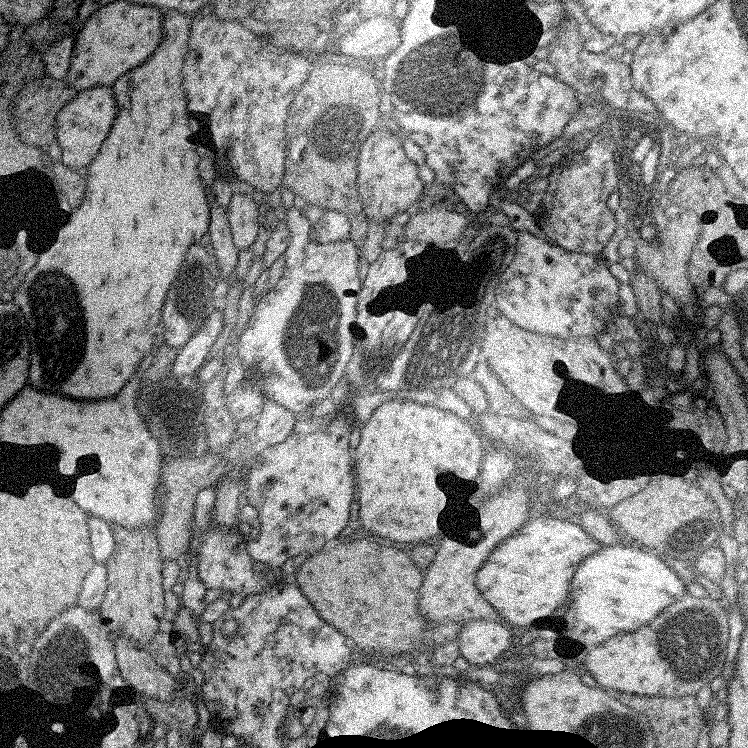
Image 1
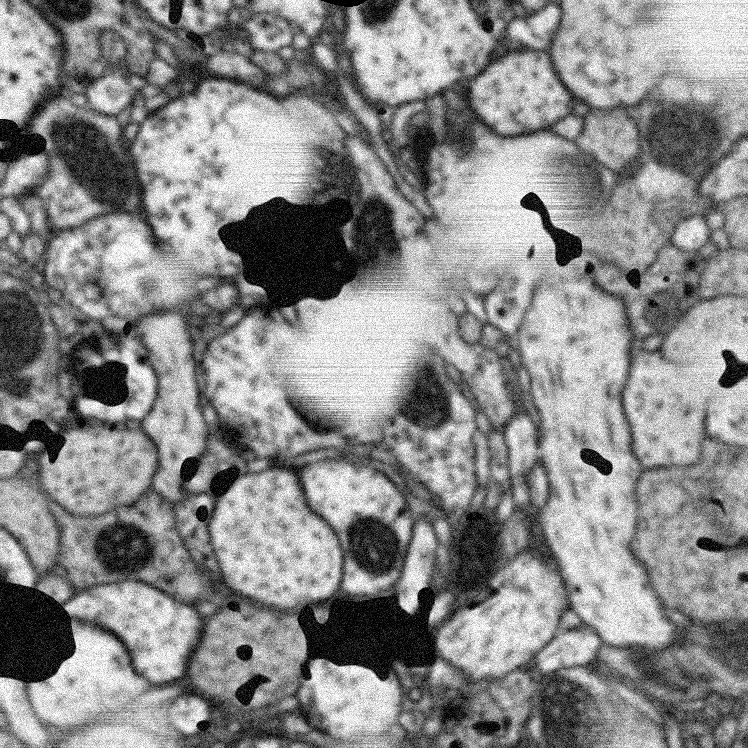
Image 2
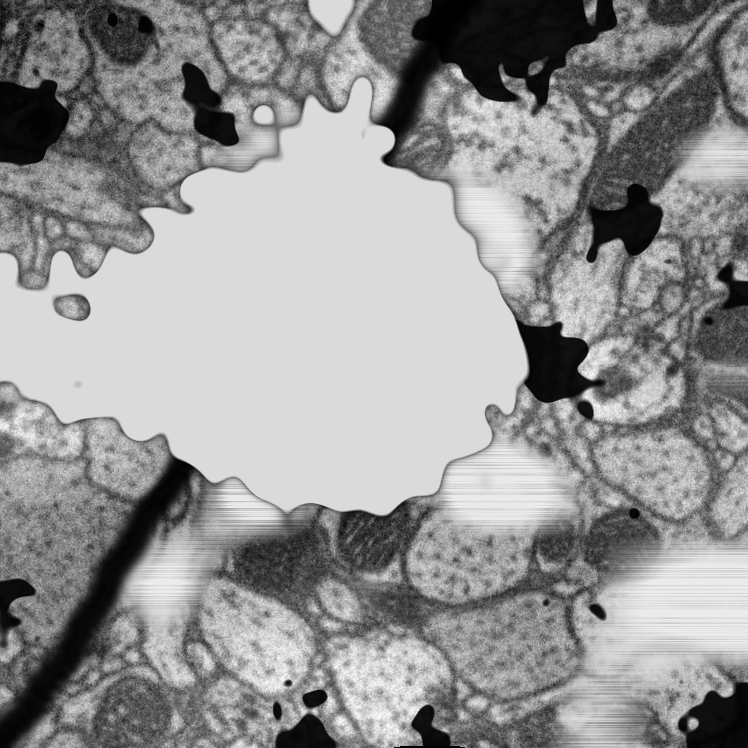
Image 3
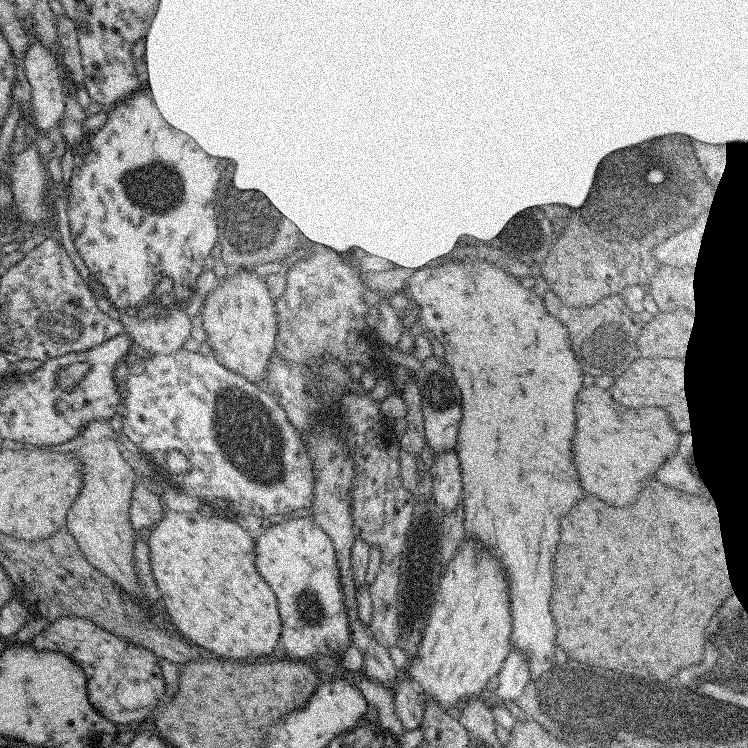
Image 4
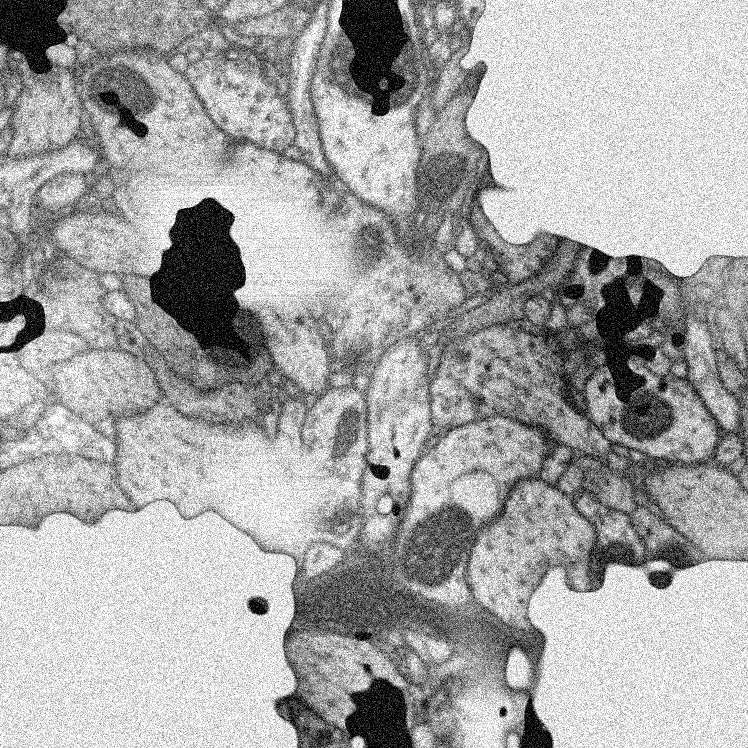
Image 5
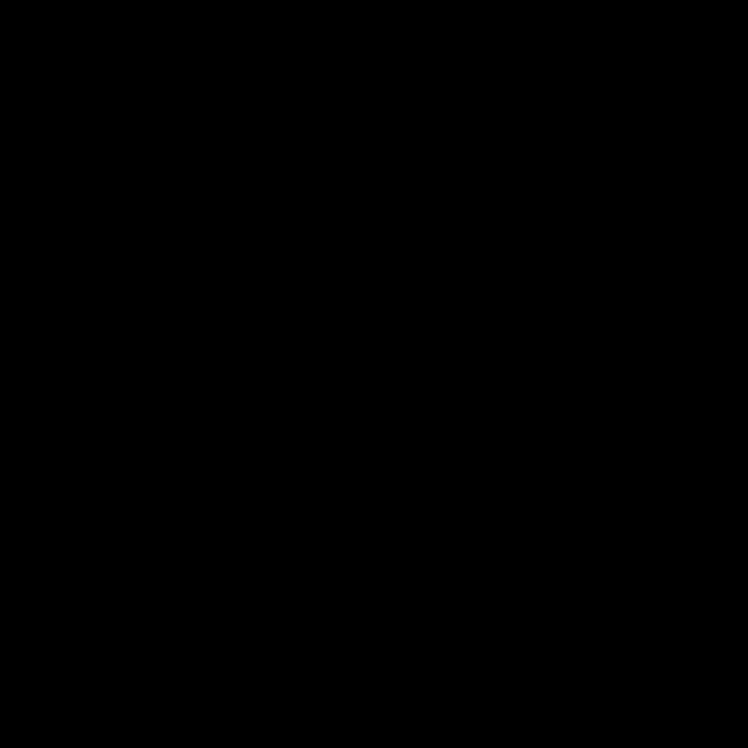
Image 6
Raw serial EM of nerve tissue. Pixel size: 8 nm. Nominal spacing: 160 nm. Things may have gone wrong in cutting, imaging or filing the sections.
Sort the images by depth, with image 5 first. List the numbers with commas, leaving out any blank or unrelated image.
5, 3, 2, 4, 1

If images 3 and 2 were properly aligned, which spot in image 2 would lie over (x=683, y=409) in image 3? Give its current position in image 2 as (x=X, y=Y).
(x=58, y=413)

